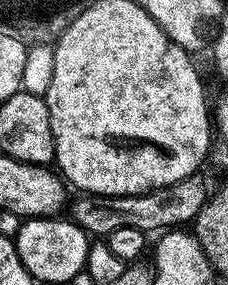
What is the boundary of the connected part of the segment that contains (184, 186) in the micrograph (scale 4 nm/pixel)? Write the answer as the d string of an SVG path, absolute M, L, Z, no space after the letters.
M196 174L141 195L81 194L70 203L69 214L76 225L95 238L105 238L113 230L121 230L122 227L132 227L144 234L171 230L192 223L206 202L209 187L201 177Z

